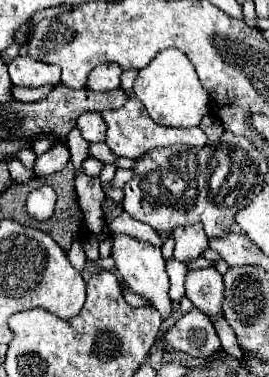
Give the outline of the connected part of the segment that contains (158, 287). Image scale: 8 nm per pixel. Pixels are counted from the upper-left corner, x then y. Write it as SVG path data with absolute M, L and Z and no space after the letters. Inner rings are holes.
M113 236L113 260L121 280L131 286L139 296L149 300L149 304L167 320L173 314L173 302L169 298L169 276L165 270L165 260L161 256L161 248L155 248L147 242L133 240L131 236Z

